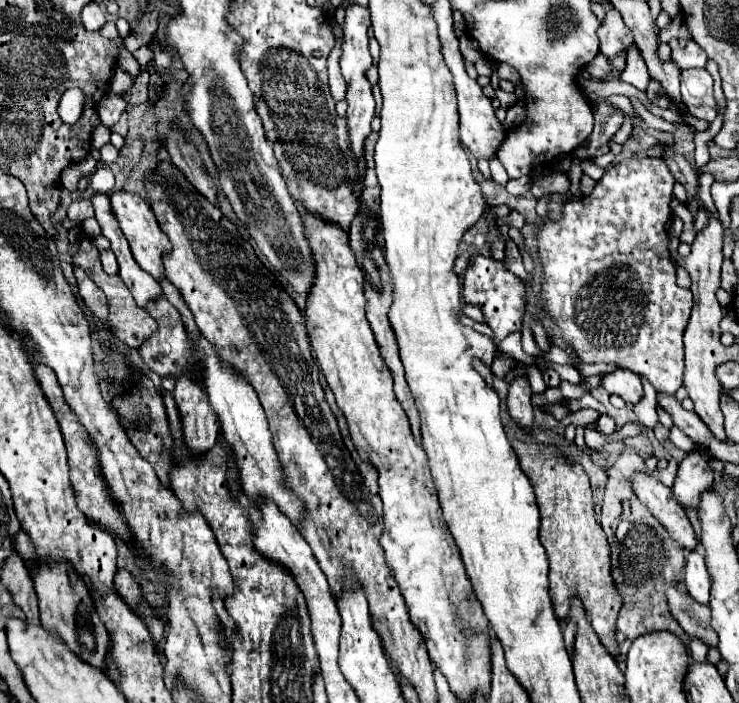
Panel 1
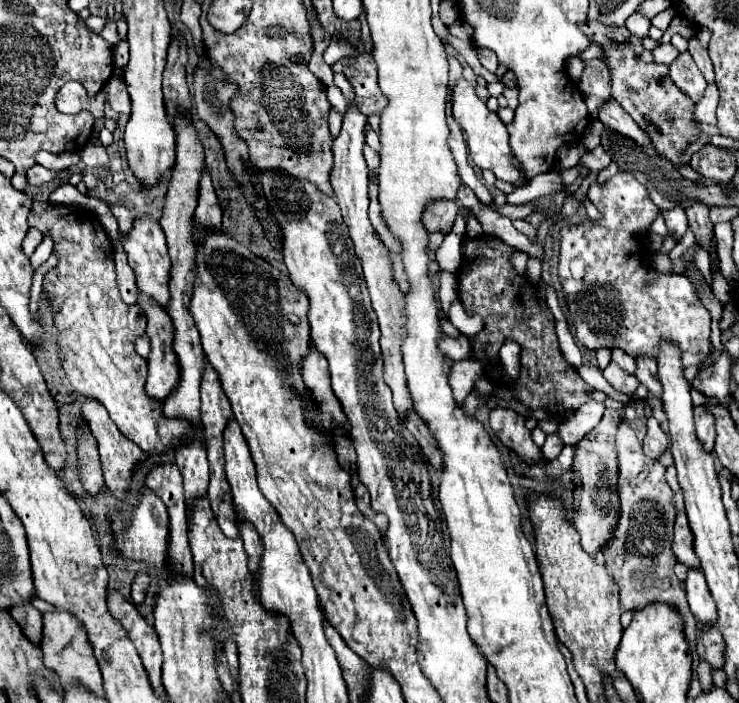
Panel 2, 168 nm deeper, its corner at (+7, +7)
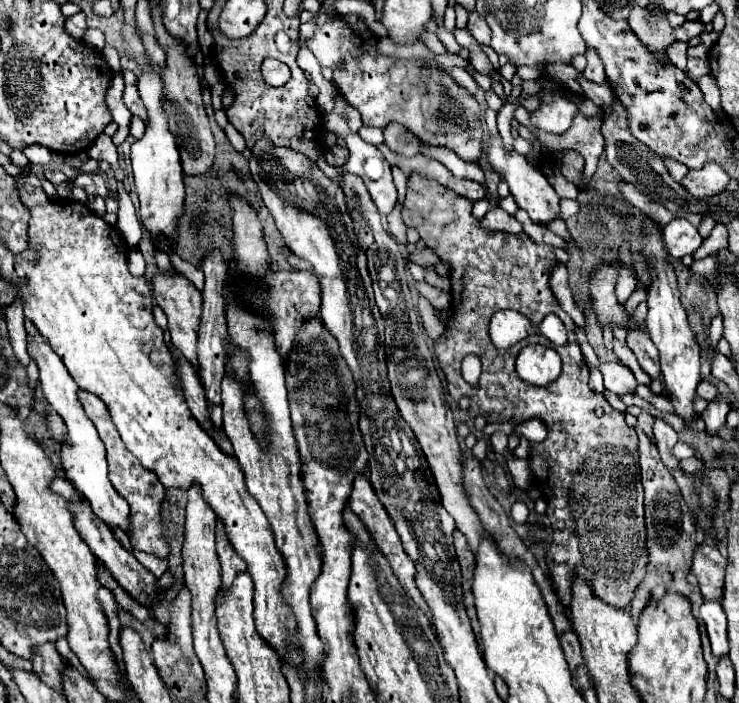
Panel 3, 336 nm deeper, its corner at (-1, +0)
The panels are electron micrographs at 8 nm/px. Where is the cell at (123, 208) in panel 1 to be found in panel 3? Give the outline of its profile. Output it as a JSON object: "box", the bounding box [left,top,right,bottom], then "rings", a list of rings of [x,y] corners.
{"box":[152,274,202,374],"rings":[[[158,274],[154,278],[152,290],[154,290],[156,304],[168,316],[168,330],[172,334],[172,344],[192,364],[194,372],[200,374],[200,364],[198,364],[198,354],[196,354],[196,342],[198,342],[198,326],[200,326],[200,316],[202,316],[202,294],[194,288],[194,284],[188,278],[184,278],[184,276],[168,278],[164,274]]]}

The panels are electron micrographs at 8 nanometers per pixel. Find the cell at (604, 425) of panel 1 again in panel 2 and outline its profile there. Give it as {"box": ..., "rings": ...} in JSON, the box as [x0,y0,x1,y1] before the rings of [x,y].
{"box":[546,445,575,478],"rings":[[[565,445],[557,458],[548,461],[546,475],[552,478],[559,478],[572,465],[575,445]]]}

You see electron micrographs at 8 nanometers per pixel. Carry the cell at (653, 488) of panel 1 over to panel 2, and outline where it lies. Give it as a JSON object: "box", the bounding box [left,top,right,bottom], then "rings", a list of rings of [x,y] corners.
{"box":[672,511,700,567],"rings":[[[684,511],[676,513],[676,523],[674,523],[674,541],[672,541],[672,551],[680,563],[686,567],[700,567],[694,549],[692,549],[692,531],[688,527],[688,519]]]}

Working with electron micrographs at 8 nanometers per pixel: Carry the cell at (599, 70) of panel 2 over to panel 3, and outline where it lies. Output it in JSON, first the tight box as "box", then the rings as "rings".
{"box":[582,48,606,84],"rings":[[[588,48],[584,56],[586,56],[588,64],[586,64],[586,70],[584,70],[582,74],[584,74],[588,80],[592,80],[592,82],[604,84],[604,82],[606,82],[606,74],[604,74],[604,66],[602,66],[602,62],[600,62],[600,58],[598,58],[598,52],[596,52],[594,48]]]}

